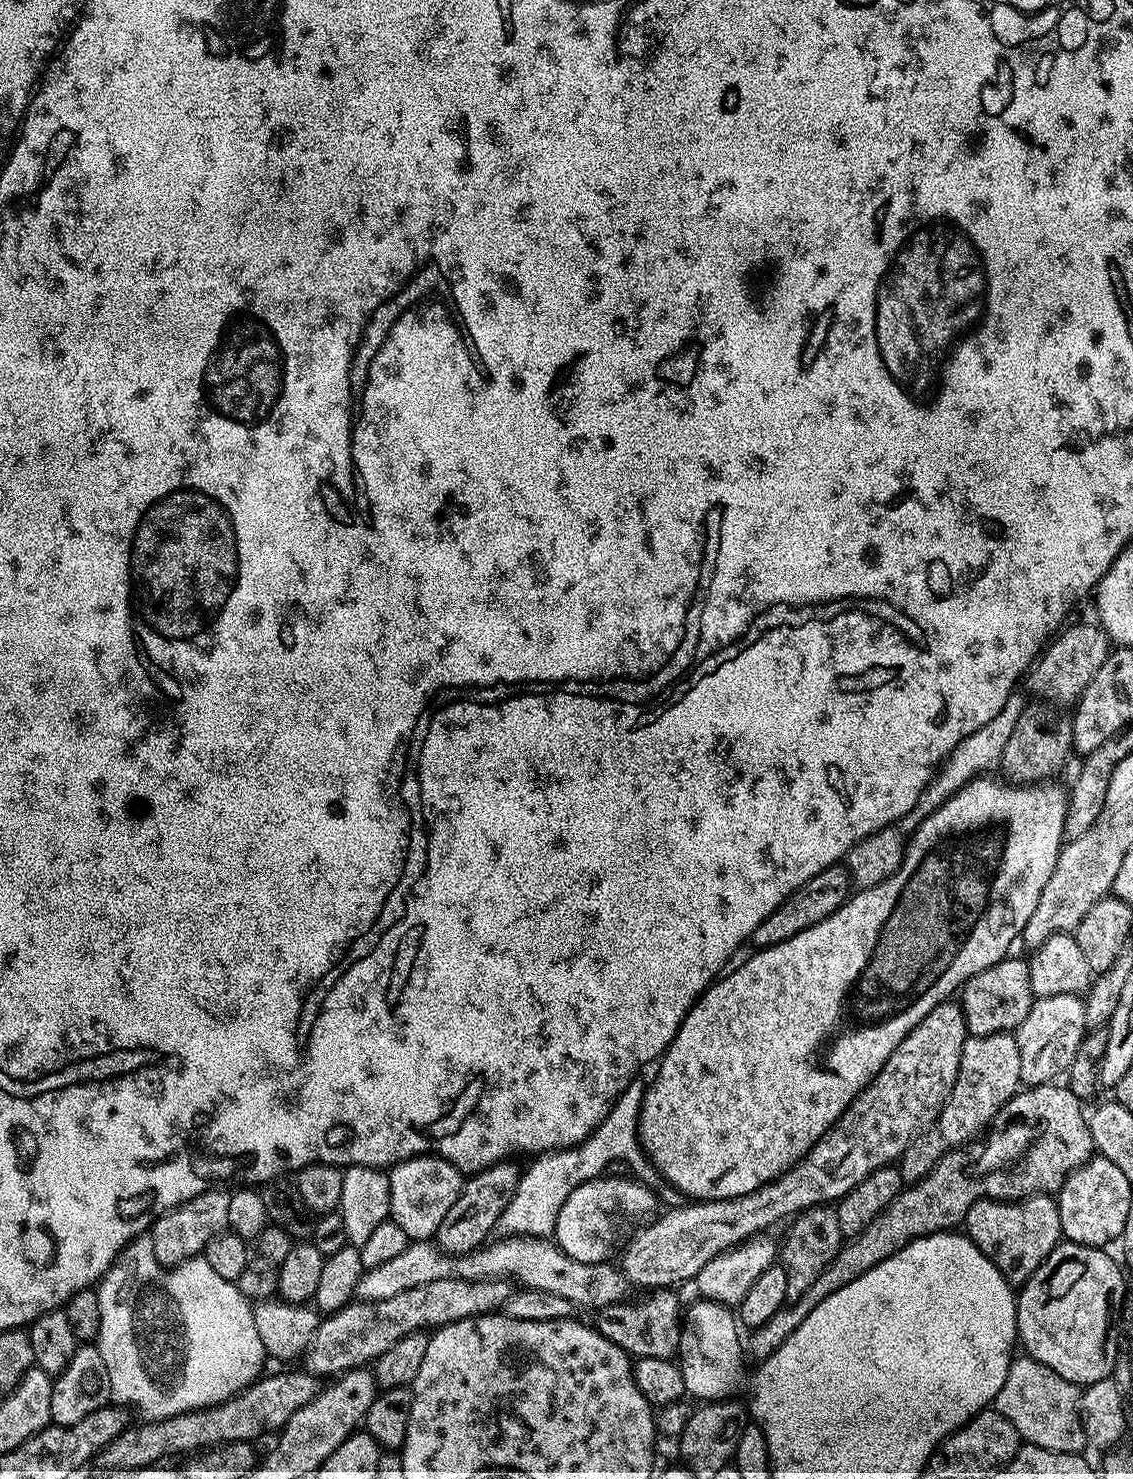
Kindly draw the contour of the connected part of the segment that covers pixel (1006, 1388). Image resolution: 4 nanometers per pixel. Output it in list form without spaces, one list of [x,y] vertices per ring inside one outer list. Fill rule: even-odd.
[[[1031,1356],[1021,1357],[1021,1360],[1020,1357],[1013,1359],[1008,1367],[1006,1382],[1002,1382],[1002,1390],[998,1390],[994,1401],[995,1411],[1002,1413],[1014,1430],[1018,1430],[1021,1441],[1051,1452],[1083,1453],[1086,1441],[1080,1420],[1081,1389]]]

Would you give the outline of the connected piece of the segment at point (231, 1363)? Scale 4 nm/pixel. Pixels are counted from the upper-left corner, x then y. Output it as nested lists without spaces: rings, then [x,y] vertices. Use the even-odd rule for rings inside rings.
[[[151,1235],[137,1236],[124,1248],[120,1259],[112,1265],[111,1270],[104,1275],[103,1280],[98,1285],[98,1306],[102,1310],[102,1326],[98,1337],[98,1347],[102,1354],[102,1362],[106,1362],[106,1370],[110,1370],[111,1403],[116,1406],[123,1406],[133,1413],[140,1412],[141,1417],[139,1419],[141,1421],[165,1420],[183,1412],[196,1412],[200,1408],[213,1408],[216,1404],[223,1404],[225,1400],[243,1392],[265,1371],[266,1353],[262,1346],[262,1338],[258,1338],[258,1328],[254,1326],[253,1305],[236,1289],[235,1283],[222,1278],[211,1268],[210,1262],[206,1262],[202,1258],[184,1260],[175,1268],[165,1268],[154,1258]]]

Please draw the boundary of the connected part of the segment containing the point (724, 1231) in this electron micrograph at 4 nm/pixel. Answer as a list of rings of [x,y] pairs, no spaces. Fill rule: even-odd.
[[[945,1002],[940,1004],[890,1054],[879,1074],[857,1094],[856,1100],[834,1122],[834,1126],[822,1139],[796,1163],[794,1168],[782,1173],[777,1180],[763,1184],[745,1196],[733,1200],[702,1200],[684,1202],[681,1208],[672,1208],[669,1212],[661,1211],[650,1223],[639,1229],[640,1232],[628,1244],[624,1257],[618,1260],[618,1267],[624,1273],[629,1285],[644,1290],[671,1289],[687,1280],[694,1280],[698,1270],[706,1266],[720,1252],[727,1252],[753,1236],[761,1235],[771,1224],[779,1220],[795,1218],[808,1208],[828,1206],[838,1202],[854,1186],[861,1184],[868,1175],[879,1168],[887,1168],[899,1161],[906,1146],[919,1132],[935,1125],[940,1118],[944,1103],[950,1098],[950,1090],[958,1078],[962,1062],[962,1050],[969,1038],[968,1024],[964,1020],[964,1010],[959,1003]]]

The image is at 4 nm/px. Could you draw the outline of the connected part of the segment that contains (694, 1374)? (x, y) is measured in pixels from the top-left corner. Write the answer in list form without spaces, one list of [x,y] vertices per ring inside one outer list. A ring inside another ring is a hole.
[[[703,1298],[687,1305],[683,1313],[678,1363],[684,1379],[684,1391],[689,1397],[697,1396],[697,1401],[715,1402],[731,1397],[740,1380],[742,1340],[732,1329],[732,1320],[734,1324],[731,1307]]]

